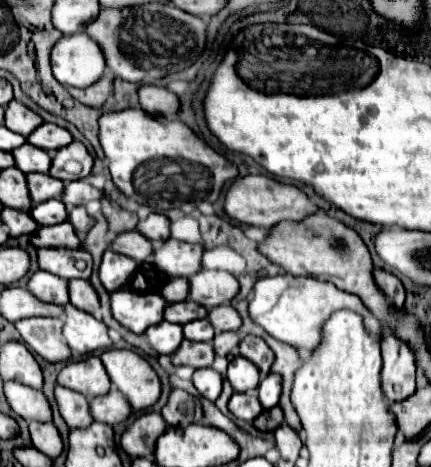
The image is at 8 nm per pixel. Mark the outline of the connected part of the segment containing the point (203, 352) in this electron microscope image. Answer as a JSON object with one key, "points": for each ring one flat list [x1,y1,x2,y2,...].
{"points":[[184,339,178,351,172,355,174,365,190,365,194,369,212,367,214,363,214,347,210,343,194,343]]}

